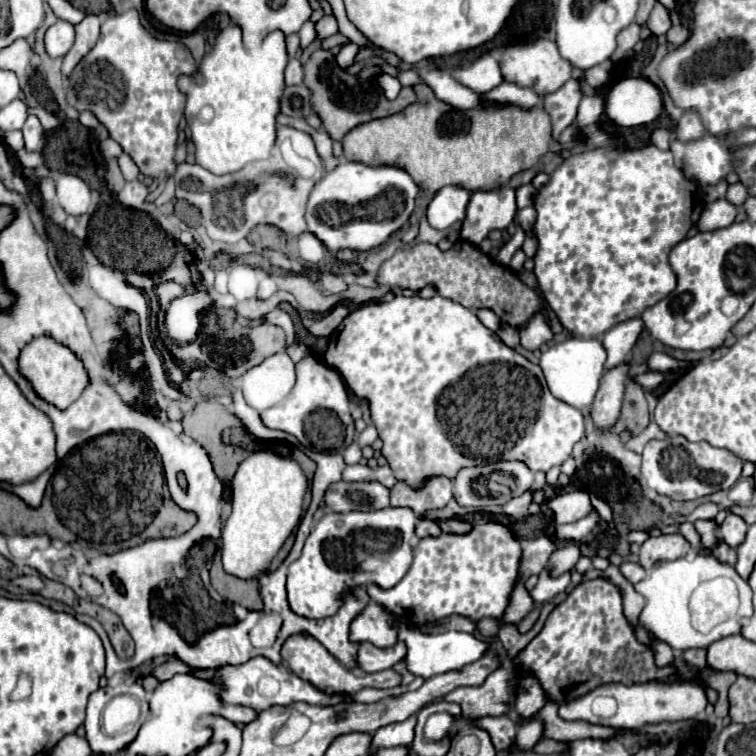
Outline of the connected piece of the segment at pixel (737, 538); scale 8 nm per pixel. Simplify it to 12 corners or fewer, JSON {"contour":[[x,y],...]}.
{"contour":[[728,512],[720,534],[732,548],[746,536],[742,516]]}

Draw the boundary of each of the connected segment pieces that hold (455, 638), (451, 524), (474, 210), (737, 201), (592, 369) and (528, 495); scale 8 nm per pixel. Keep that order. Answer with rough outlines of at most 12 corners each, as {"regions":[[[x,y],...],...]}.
{"regions":[[[402,626],[406,668],[424,678],[482,658],[490,642],[468,632]],[[436,520],[442,532],[466,534],[470,522],[466,520]],[[510,186],[474,190],[460,238],[480,244],[514,220]],[[740,182],[728,186],[726,200],[742,206],[748,198]],[[598,338],[540,356],[550,392],[588,412],[606,366]],[[534,488],[512,498],[504,506],[504,514],[524,518],[532,504]]]}

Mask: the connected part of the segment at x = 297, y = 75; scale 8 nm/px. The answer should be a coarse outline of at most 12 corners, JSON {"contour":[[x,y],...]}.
{"contour":[[290,58],[284,70],[286,86],[302,84],[302,66]]}

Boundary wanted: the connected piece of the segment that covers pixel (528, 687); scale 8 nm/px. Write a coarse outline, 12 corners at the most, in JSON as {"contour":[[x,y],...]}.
{"contour":[[522,678],[514,702],[522,720],[538,714],[546,694],[538,680]]}

